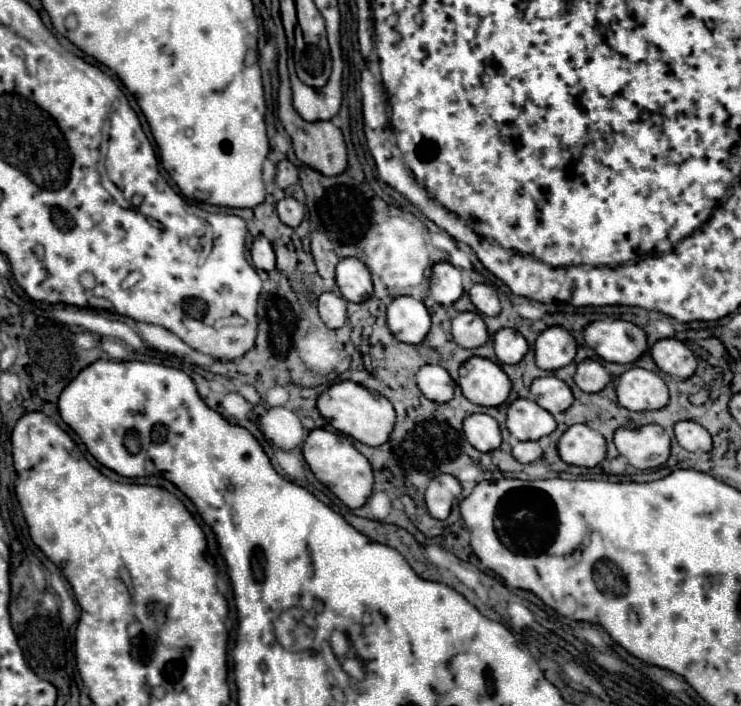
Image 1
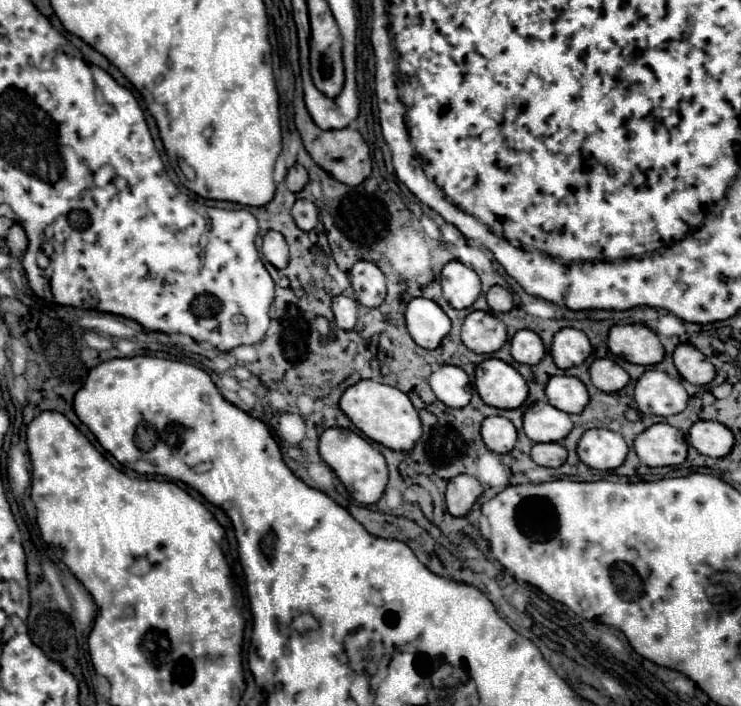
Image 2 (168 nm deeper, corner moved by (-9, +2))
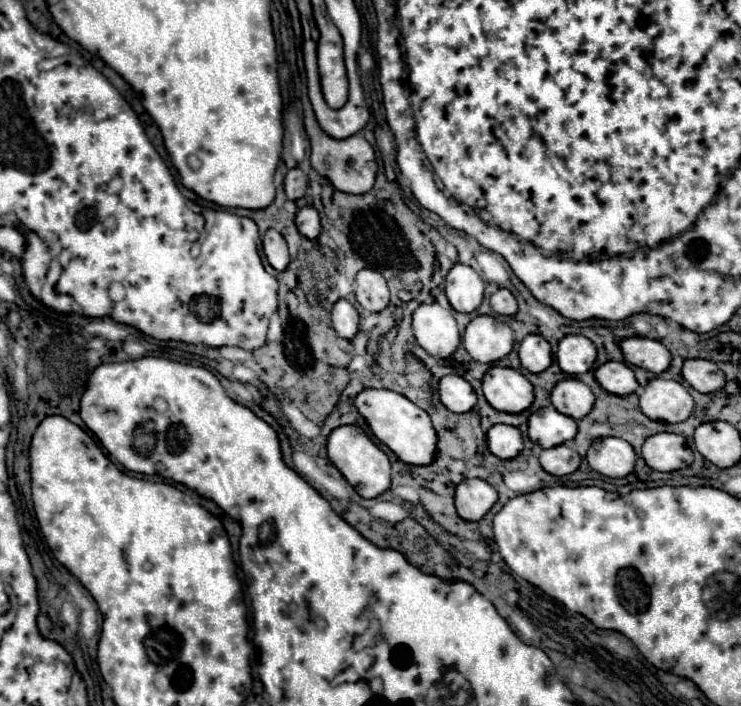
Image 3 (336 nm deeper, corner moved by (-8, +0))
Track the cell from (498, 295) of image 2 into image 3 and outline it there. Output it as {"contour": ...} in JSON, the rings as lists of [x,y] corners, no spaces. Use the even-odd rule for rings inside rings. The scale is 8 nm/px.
{"contour":[[[498,289],[490,297],[490,305],[498,315],[514,315],[518,311],[518,303],[508,289]]]}

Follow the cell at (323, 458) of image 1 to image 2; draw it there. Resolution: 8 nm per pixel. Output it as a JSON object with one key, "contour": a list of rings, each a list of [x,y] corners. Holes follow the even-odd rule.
{"contour":[[[331,427],[323,431],[323,435],[319,437],[319,455],[337,473],[339,481],[349,489],[355,501],[363,505],[379,501],[387,485],[387,463],[385,457],[377,449],[373,449],[367,439],[363,439],[353,431],[341,431]]]}

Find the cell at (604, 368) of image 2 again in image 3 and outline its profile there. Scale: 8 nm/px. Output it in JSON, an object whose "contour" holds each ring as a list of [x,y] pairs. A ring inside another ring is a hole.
{"contour":[[[608,361],[596,369],[596,381],[614,395],[630,395],[638,391],[638,381],[634,371],[626,363]]]}

